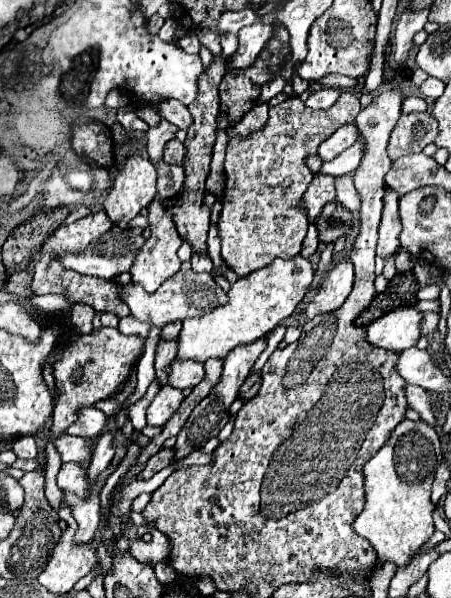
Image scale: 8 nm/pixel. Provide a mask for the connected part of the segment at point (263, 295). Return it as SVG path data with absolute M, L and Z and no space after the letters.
M295 256L293 260L275 260L267 268L255 270L249 276L239 278L231 284L225 306L215 308L215 312L199 318L183 320L177 358L193 358L197 362L205 362L207 358L225 358L233 348L241 344L251 344L267 336L295 312L297 304L309 290L311 280L313 268L311 262L303 256Z

